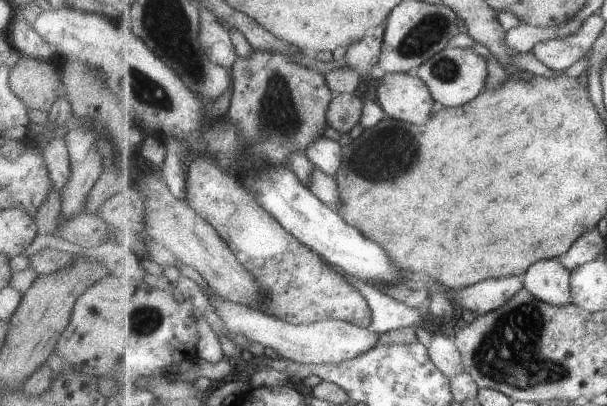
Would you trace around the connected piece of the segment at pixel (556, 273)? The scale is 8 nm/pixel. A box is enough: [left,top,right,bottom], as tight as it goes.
[523,256,572,306]

